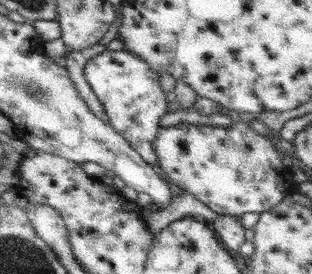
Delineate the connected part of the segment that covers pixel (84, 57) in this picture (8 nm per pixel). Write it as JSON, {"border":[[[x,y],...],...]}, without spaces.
{"border":[[[98,43],[96,46],[91,46],[84,50],[71,51],[65,59],[65,67],[69,70],[69,76],[71,80],[74,81],[74,85],[76,89],[78,89],[80,96],[87,102],[88,108],[91,108],[92,112],[94,112],[100,120],[104,120],[106,124],[112,126],[110,118],[104,109],[104,105],[102,105],[101,100],[98,99],[94,90],[90,88],[90,84],[88,84],[88,80],[86,80],[84,76],[85,65],[88,64],[88,61],[98,56],[104,50],[106,50],[105,45]]]}

